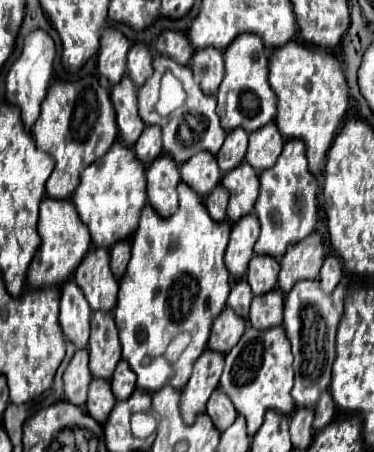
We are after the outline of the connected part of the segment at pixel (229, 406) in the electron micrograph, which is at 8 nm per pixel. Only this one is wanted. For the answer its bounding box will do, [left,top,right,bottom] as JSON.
[206,388,238,432]

